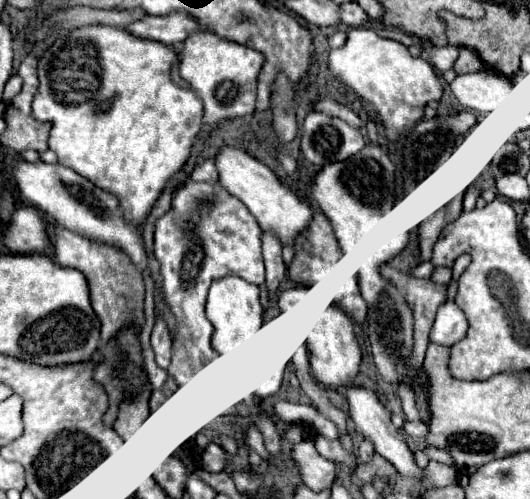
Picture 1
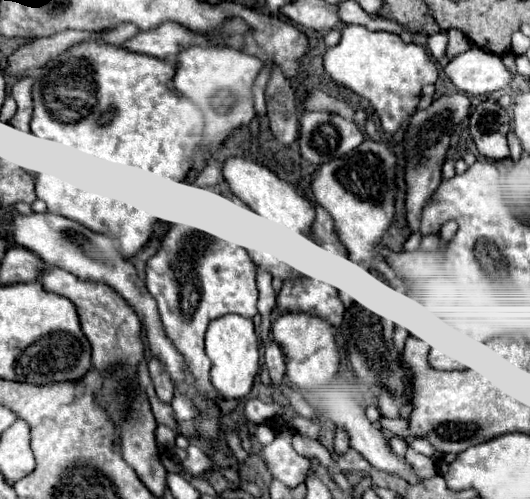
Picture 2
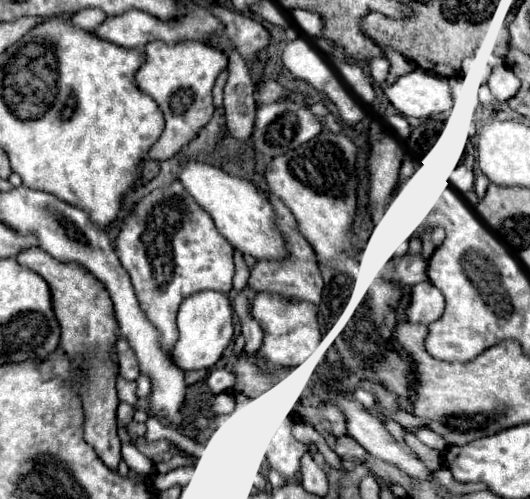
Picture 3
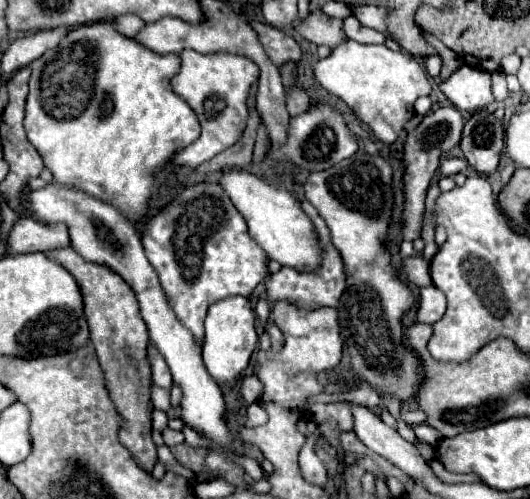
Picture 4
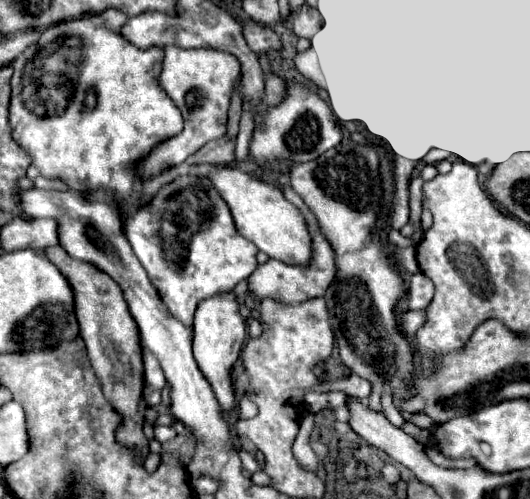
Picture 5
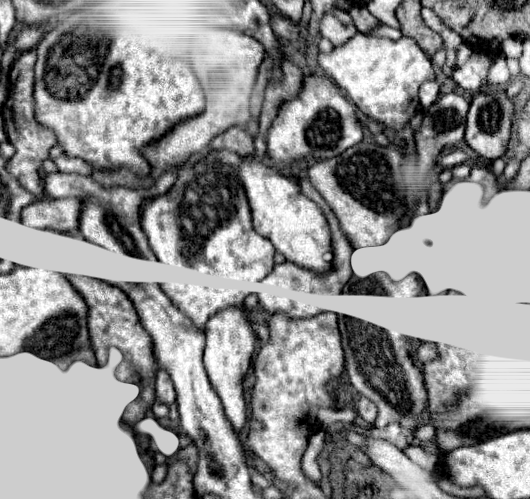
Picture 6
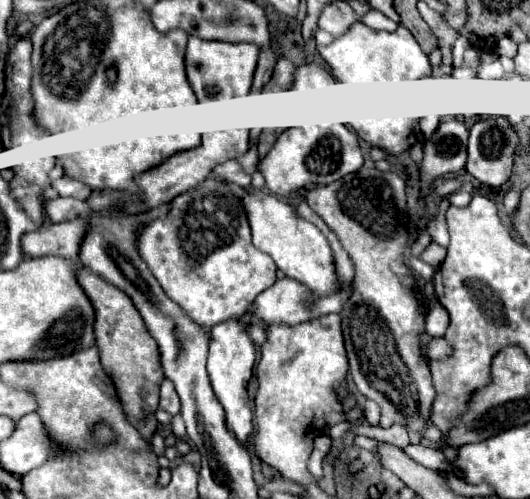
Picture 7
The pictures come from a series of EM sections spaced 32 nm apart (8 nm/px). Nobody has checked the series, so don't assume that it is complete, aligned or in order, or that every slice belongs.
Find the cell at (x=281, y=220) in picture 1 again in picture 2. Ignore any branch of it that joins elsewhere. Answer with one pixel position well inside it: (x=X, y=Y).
(x=286, y=216)

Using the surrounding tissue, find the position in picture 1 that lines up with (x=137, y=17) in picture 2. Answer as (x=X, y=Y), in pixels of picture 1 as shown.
(x=150, y=0)

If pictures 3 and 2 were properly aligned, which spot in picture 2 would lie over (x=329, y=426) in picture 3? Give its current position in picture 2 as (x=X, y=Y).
(x=336, y=442)

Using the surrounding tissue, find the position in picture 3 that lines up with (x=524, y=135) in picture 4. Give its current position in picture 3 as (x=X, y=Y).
(x=498, y=147)

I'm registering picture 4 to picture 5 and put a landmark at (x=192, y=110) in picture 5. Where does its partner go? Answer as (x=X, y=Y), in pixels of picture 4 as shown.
(x=210, y=116)

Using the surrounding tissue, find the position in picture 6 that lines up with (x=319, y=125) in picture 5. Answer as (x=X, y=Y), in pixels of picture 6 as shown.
(x=339, y=123)

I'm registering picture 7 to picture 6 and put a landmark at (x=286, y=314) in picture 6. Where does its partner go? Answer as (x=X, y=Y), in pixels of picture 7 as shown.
(x=287, y=319)

